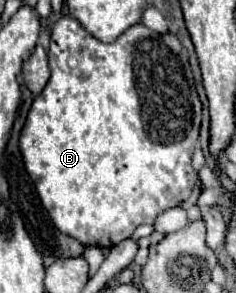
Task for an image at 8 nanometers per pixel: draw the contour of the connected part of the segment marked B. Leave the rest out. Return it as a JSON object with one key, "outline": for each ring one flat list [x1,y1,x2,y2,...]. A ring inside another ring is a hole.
{"outline":[[63,16,53,26,51,46,49,46,49,68,51,68,51,78,49,78,47,86,43,88,43,92,31,104,27,122,21,130,19,148,23,146,25,170,31,176,31,180,35,182,39,200,59,232,63,232,87,246,111,248,111,246,123,242,125,238,129,238,139,224,153,224,161,212,165,212,173,206,179,206,179,202,183,202,191,196,191,190,195,186,195,184,191,184,191,176,195,176,193,166,191,166,191,156,193,156,193,150,195,150,195,144,199,138,201,102,199,102,195,84,189,80,191,68,189,68,187,54,175,34,157,34,143,24,135,24,129,30,125,30,115,42,103,44,97,38,93,38,75,18]]}

